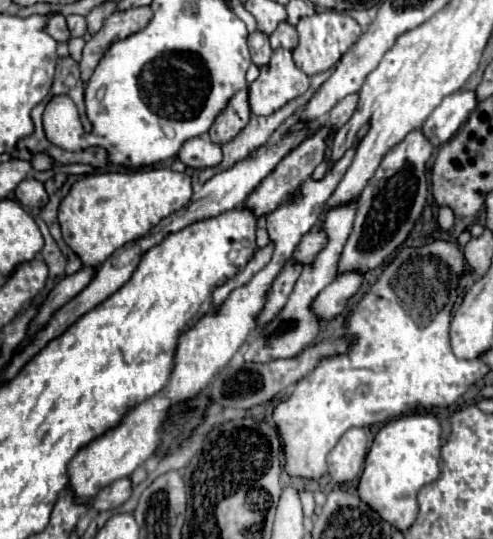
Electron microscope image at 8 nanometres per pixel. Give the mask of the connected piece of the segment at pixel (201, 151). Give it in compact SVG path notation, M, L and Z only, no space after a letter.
M201 137L189 139L179 151L181 163L193 169L207 169L215 167L221 161L221 147L213 141L205 141Z

